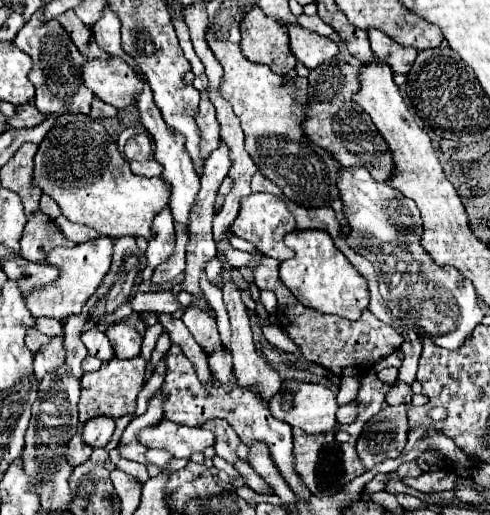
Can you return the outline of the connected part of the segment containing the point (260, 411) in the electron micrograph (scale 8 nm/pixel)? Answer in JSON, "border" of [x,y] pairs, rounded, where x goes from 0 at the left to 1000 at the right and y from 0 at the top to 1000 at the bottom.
{"border":[[[349,668],[349,680],[341,687],[341,730],[337,730],[337,742],[333,742],[333,765],[337,765],[333,804],[337,804],[341,816],[349,816],[357,823],[414,827],[418,819],[427,819],[435,812],[459,812],[471,823],[471,831],[480,835],[480,843],[488,847],[488,854],[496,862],[508,866],[520,854],[537,854],[549,866],[561,905],[569,909],[569,917],[578,920],[578,928],[590,936],[590,944],[598,948],[598,955],[602,955],[606,967],[631,967],[635,963],[635,955],[622,951],[622,944],[606,928],[606,920],[598,920],[594,827],[586,827],[582,819],[557,812],[553,800],[549,800],[545,781],[516,753],[492,753],[484,746],[480,726],[471,726],[471,738],[467,738],[463,757],[443,738],[435,738],[431,750],[418,750],[402,734],[394,707],[373,687],[373,680],[361,668]]]}

